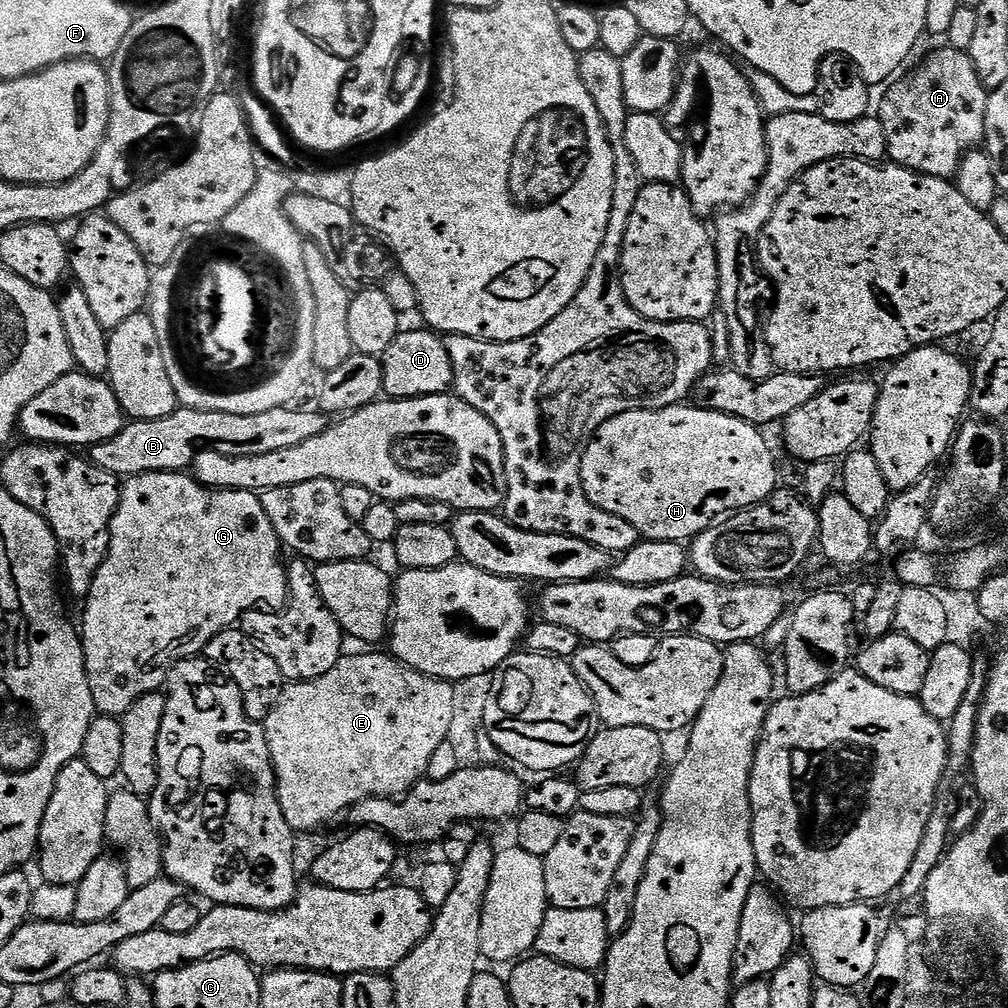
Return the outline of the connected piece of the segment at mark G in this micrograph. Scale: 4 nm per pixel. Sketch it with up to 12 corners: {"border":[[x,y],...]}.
{"border":[[127,477],[83,601],[102,716],[290,597],[255,492]]}

